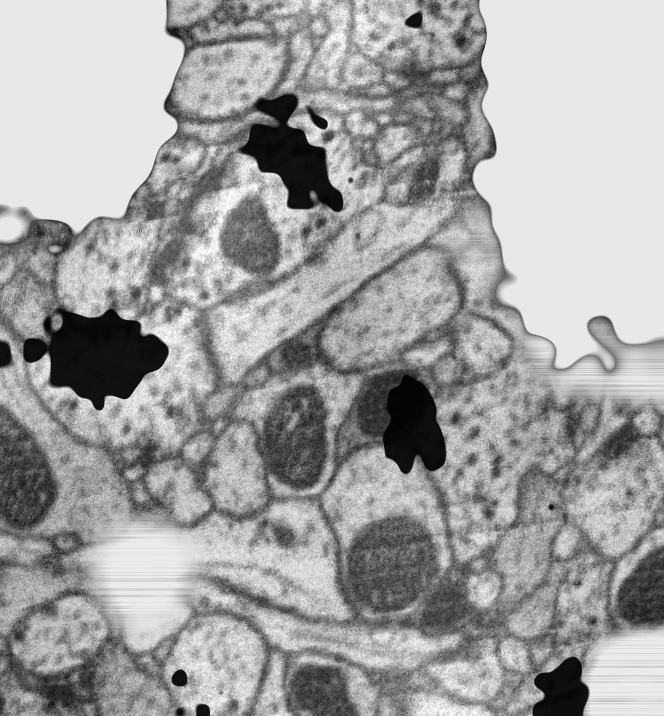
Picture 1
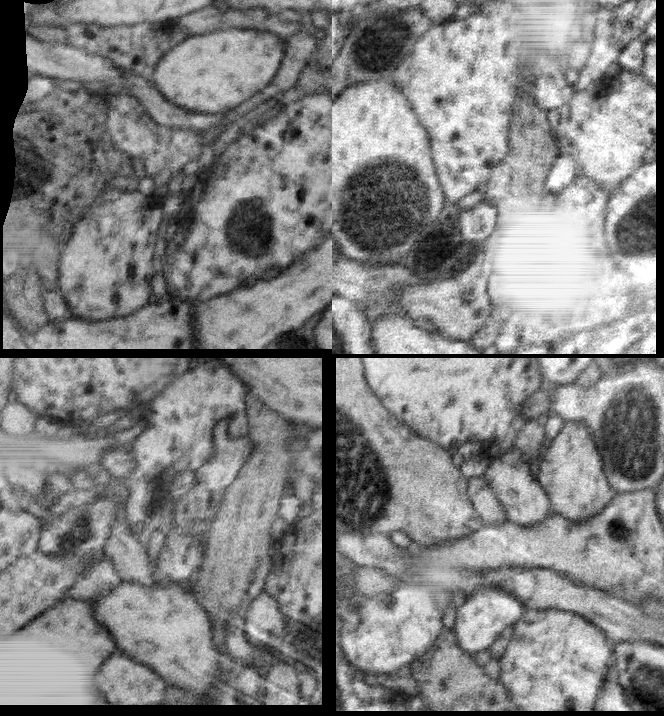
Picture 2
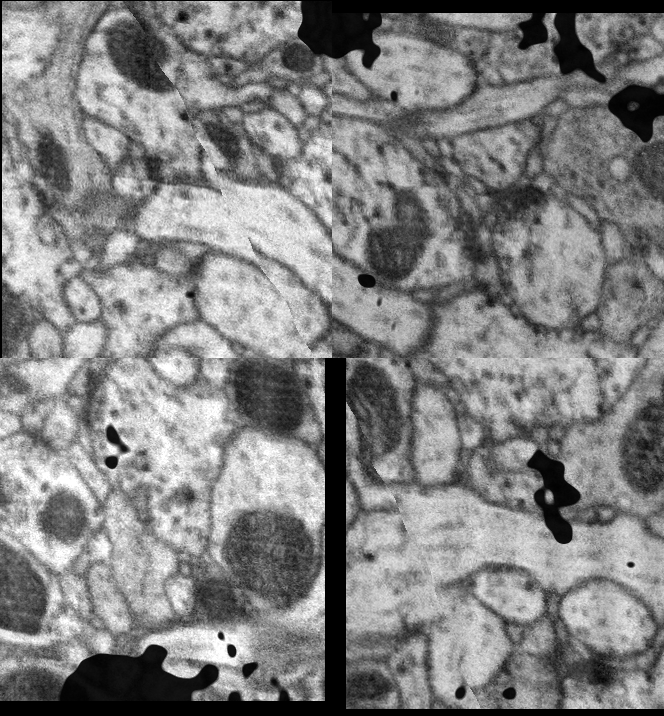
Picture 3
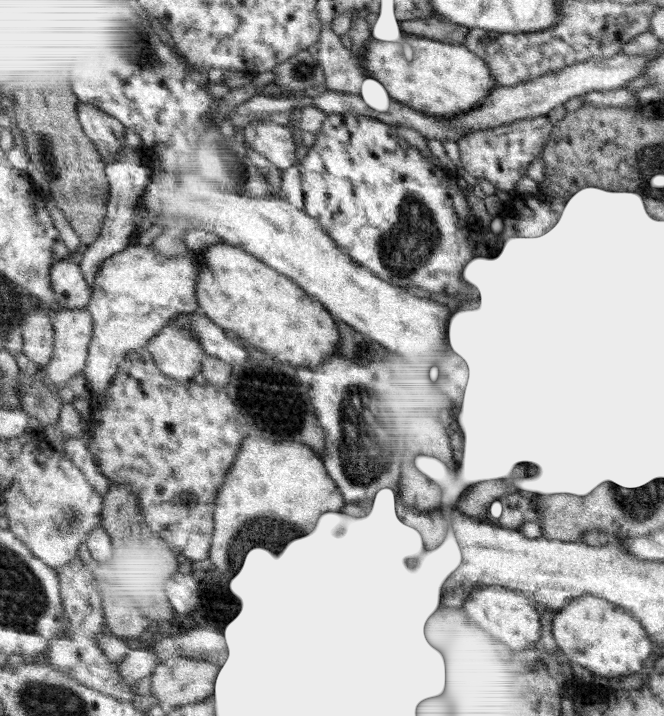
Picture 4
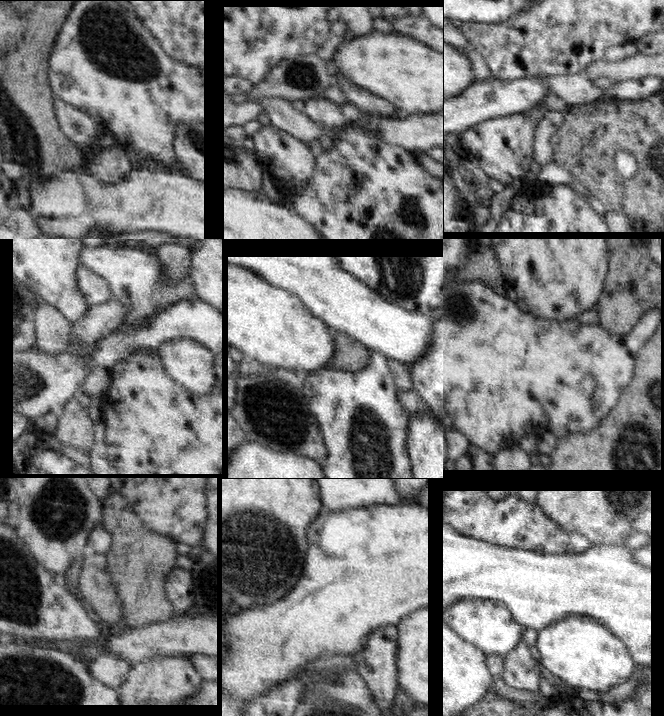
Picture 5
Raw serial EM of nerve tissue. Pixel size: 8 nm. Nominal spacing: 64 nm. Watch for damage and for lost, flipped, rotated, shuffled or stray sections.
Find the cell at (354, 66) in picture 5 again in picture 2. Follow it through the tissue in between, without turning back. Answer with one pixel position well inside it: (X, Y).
(211, 71)

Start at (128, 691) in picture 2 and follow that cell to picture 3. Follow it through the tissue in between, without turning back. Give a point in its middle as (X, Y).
(177, 360)

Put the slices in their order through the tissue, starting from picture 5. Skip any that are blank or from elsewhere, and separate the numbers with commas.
5, 3, 4, 1, 2

